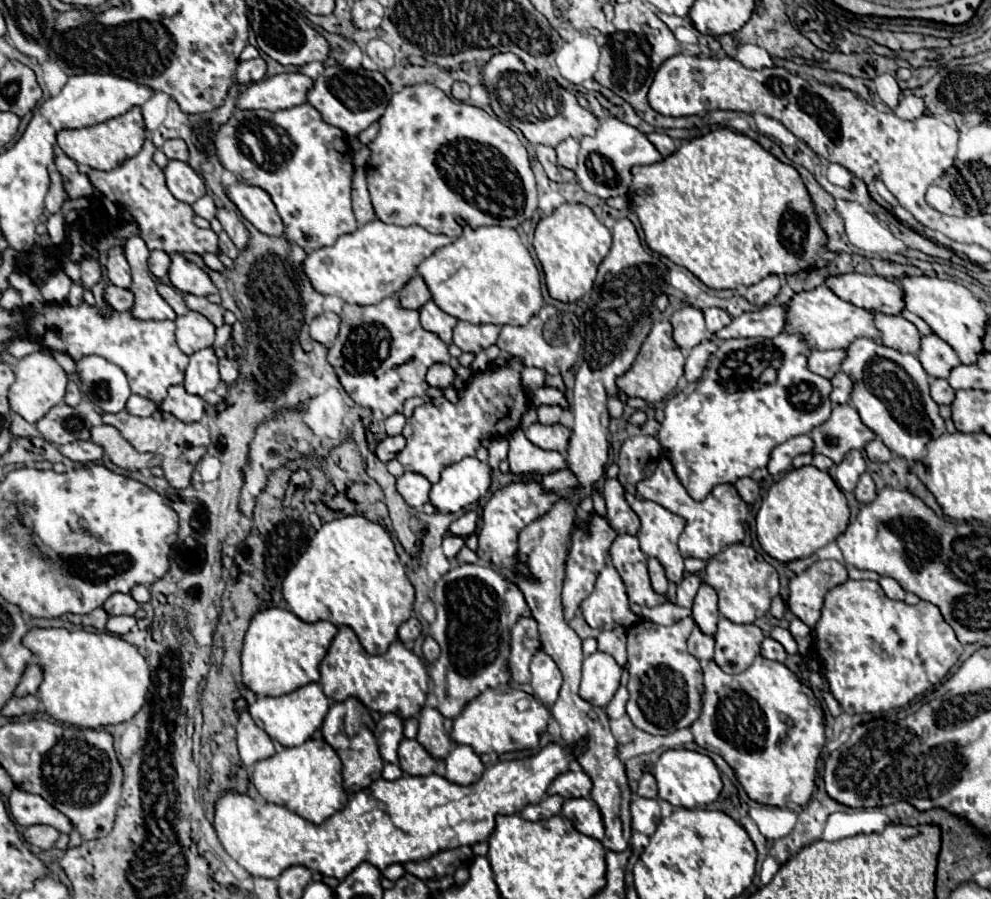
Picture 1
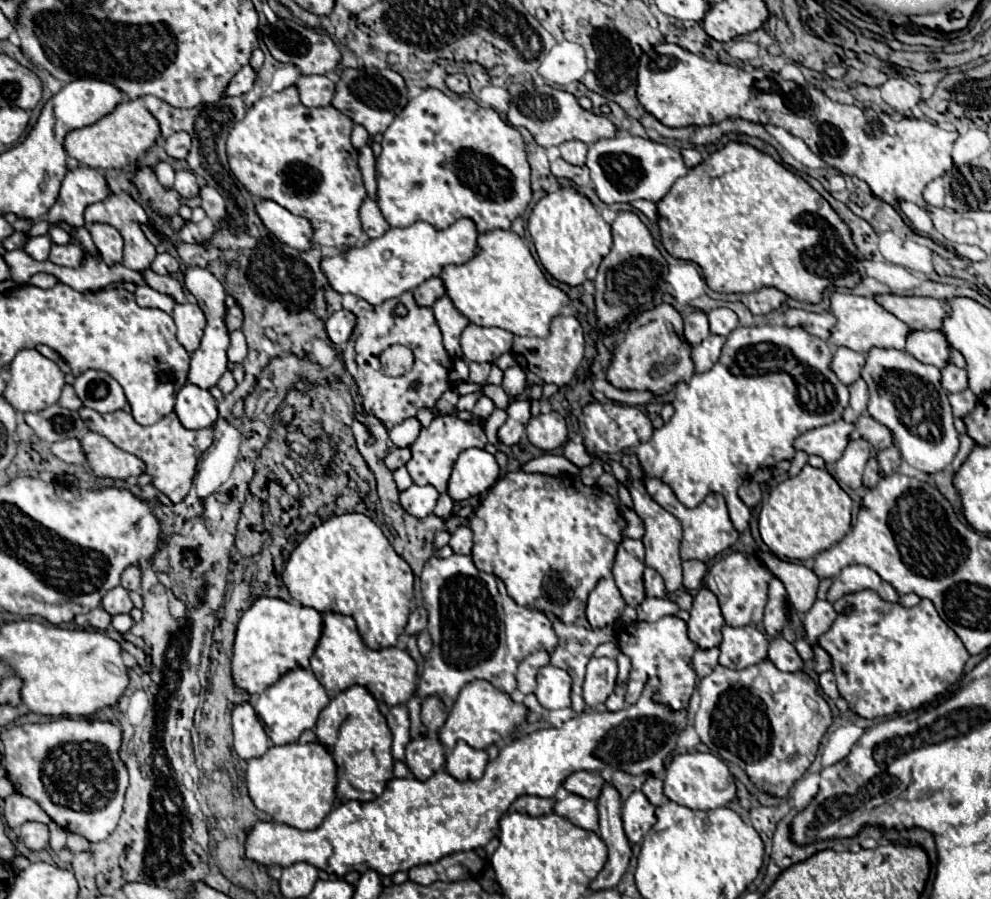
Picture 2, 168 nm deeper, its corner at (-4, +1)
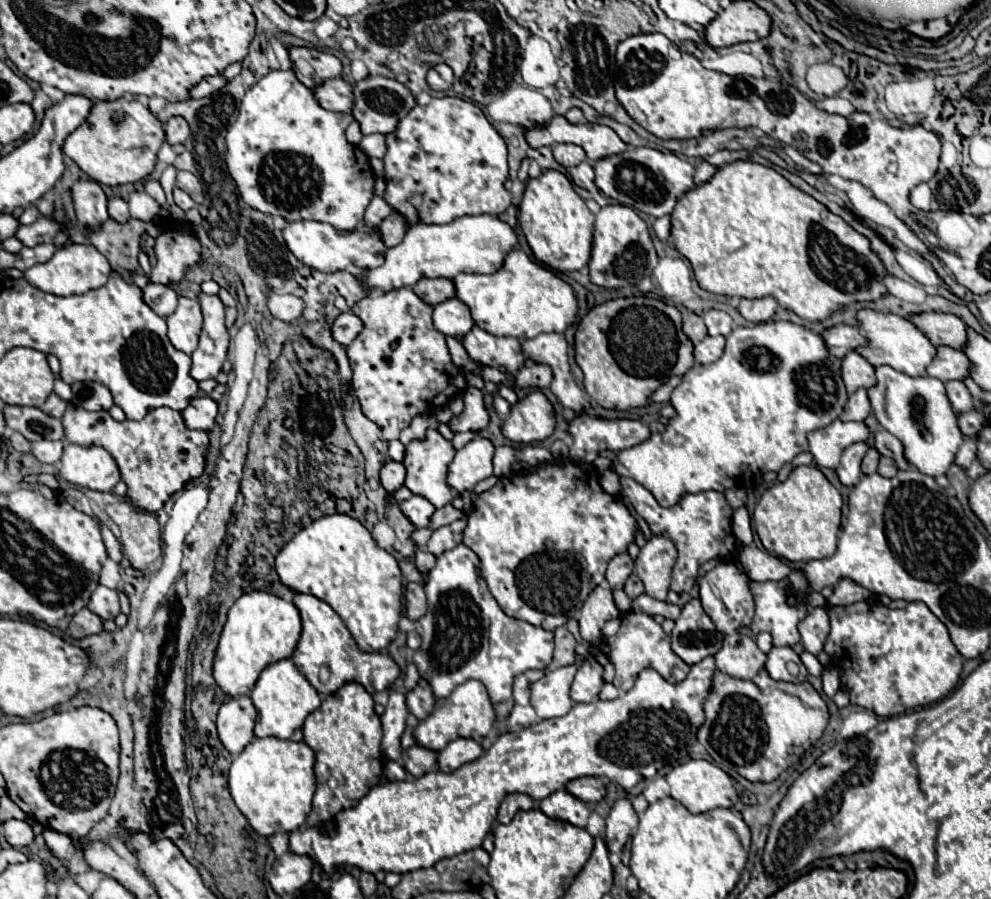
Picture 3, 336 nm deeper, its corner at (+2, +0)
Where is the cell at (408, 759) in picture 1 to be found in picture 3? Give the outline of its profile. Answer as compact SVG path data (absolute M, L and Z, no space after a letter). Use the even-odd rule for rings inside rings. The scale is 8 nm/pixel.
M413 745L409 749L403 751L403 767L407 769L407 773L411 773L413 777L421 777L427 771L431 771L437 765L437 753L427 749L427 747L419 747Z

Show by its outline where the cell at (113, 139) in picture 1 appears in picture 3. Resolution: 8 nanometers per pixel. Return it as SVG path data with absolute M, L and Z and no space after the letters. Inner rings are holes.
M115 99L97 101L81 127L77 127L63 143L63 153L71 157L93 181L101 185L125 185L145 179L157 161L157 149L165 141L165 133L157 117L139 101Z

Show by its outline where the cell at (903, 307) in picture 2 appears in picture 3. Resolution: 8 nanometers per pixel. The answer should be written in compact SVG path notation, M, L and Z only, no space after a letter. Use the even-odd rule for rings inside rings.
M923 313L923 315L911 315L909 319L923 331L923 335L933 345L949 345L955 349L963 349L965 345L965 323L957 315L947 313Z

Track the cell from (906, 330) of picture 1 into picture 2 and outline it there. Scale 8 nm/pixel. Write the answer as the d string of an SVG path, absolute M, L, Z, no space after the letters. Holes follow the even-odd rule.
M913 332L909 334L907 352L923 364L933 364L939 370L951 362L949 342L943 332Z

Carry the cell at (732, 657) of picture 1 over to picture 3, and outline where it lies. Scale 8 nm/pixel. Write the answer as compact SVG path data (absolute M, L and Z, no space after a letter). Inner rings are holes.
M743 633L725 635L723 647L715 653L717 669L739 679L751 679L765 665L767 655L759 651L757 643Z

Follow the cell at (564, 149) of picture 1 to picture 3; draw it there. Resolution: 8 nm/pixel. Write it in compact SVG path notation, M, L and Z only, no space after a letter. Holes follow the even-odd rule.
M555 145L553 155L555 155L555 161L561 163L563 167L573 167L587 159L585 151L579 145Z

